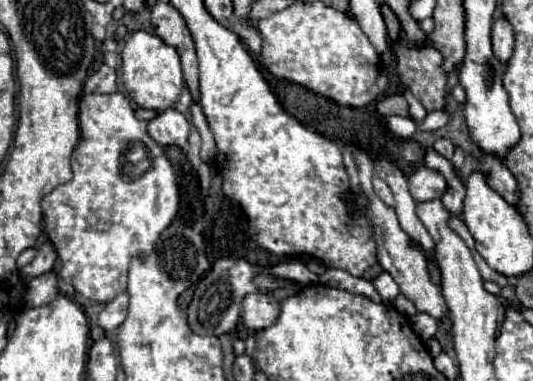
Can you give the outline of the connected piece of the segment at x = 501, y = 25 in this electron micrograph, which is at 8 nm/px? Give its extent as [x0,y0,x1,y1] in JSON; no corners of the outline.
[491,19,515,63]

